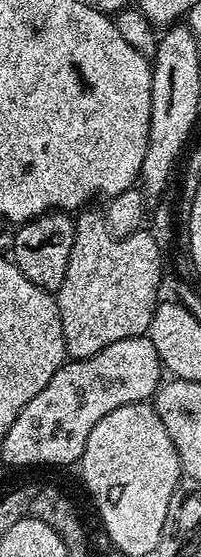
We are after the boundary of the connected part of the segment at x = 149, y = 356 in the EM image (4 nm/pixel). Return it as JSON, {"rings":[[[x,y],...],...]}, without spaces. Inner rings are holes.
{"rings":[[[146,335],[109,343],[109,347],[97,351],[97,355],[78,360],[79,371],[75,371],[73,377],[73,403],[59,403],[59,421],[45,425],[43,457],[37,459],[37,467],[71,465],[74,461],[76,464],[83,456],[87,436],[95,424],[109,415],[109,411],[117,411],[117,407],[137,405],[154,398],[165,373],[157,347],[153,347]]]}

